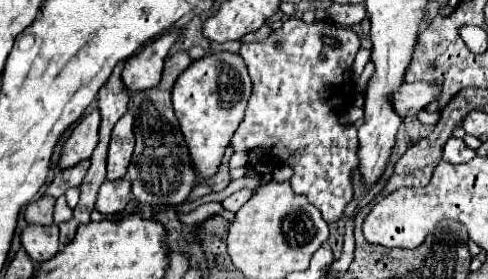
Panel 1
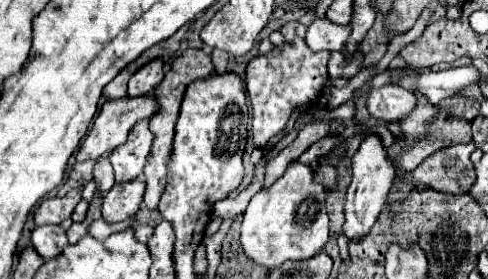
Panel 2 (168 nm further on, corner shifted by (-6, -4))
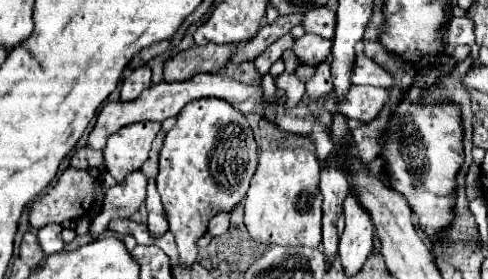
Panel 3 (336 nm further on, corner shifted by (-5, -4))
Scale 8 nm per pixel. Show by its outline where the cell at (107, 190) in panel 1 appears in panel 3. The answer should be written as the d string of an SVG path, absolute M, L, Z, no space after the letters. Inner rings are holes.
M140 170L128 174L124 182L106 190L102 212L94 216L90 224L92 236L102 234L108 228L108 224L116 218L132 218L132 214L136 214L138 208L142 206L144 198L146 198L146 176Z

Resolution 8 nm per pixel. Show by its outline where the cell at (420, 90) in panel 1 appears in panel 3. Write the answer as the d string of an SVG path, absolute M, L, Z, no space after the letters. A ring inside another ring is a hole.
M352 86L350 98L346 98L346 102L342 102L342 106L338 106L338 102L334 102L334 92L332 92L330 96L324 98L324 108L330 110L332 114L334 114L334 110L342 110L342 114L346 114L350 118L370 122L380 114L380 110L384 108L386 102L388 102L386 88Z

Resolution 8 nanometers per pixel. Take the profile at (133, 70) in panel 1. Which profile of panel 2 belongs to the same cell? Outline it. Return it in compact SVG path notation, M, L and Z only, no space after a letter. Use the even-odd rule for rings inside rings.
M157 58L157 60L151 60L149 64L145 64L143 68L139 68L139 70L131 76L127 94L129 94L131 98L133 98L133 96L149 94L161 80L163 80L163 60Z

